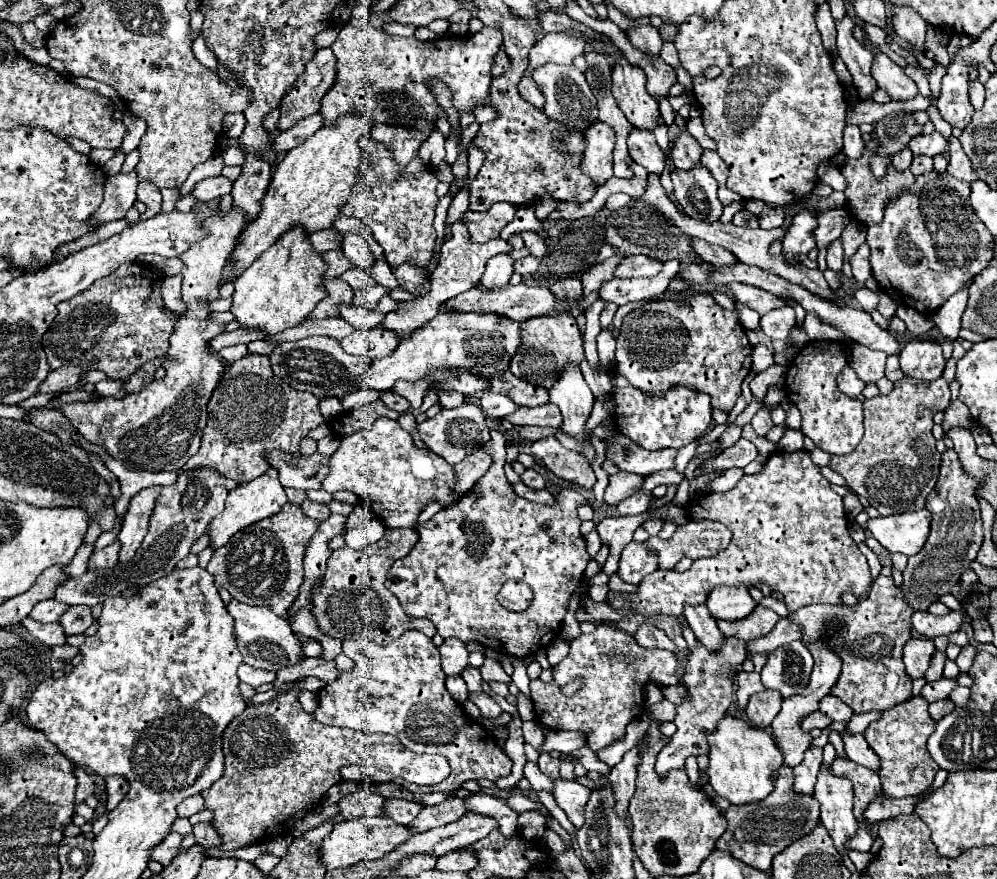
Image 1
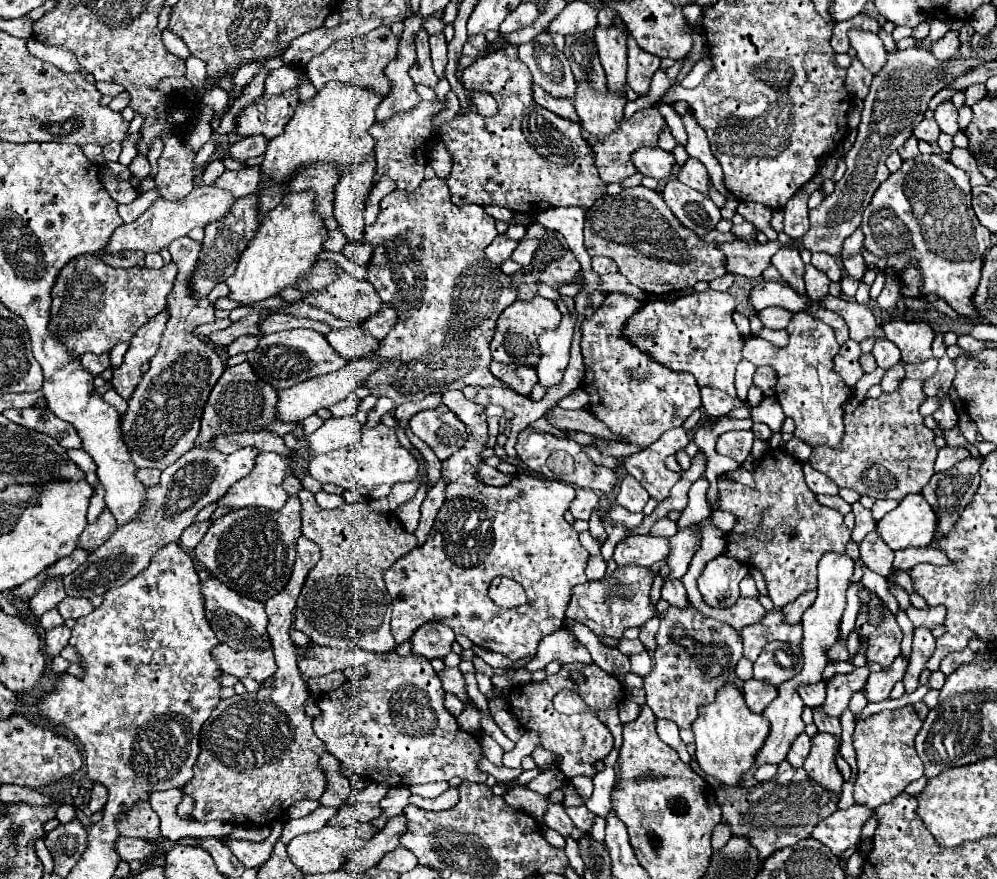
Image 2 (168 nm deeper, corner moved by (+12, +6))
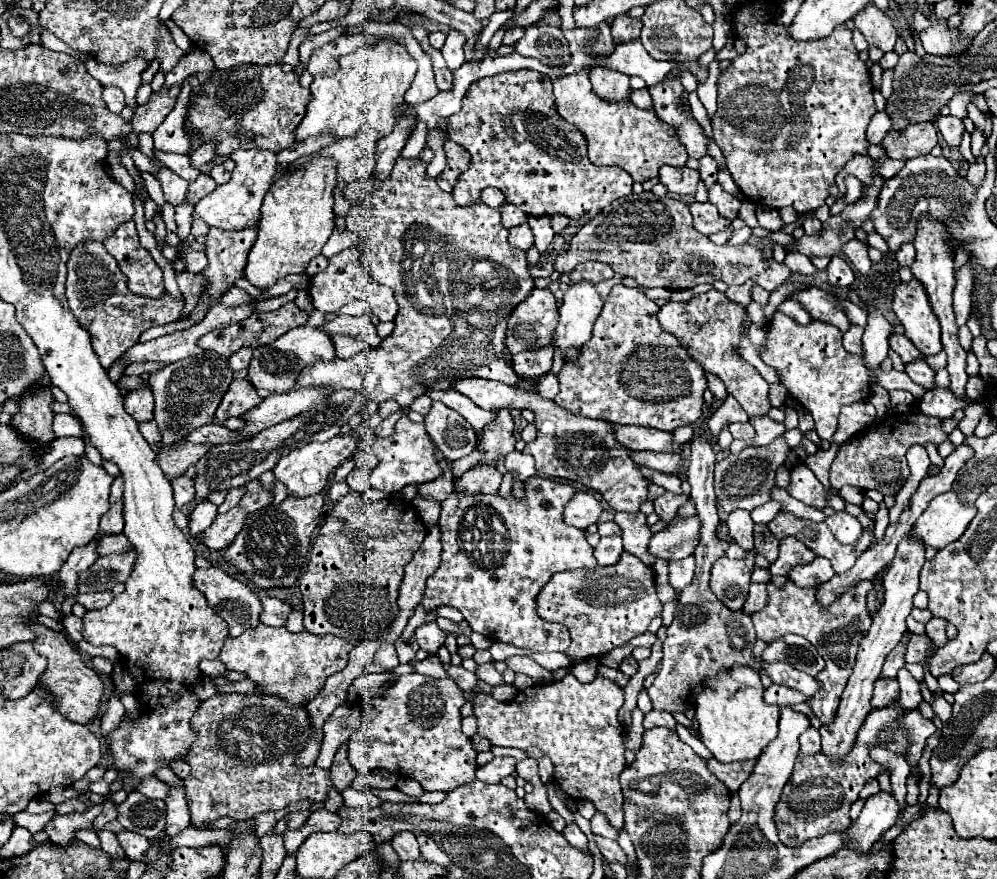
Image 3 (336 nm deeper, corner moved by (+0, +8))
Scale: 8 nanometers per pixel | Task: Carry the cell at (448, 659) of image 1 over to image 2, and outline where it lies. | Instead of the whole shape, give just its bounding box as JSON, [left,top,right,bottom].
[411,622,455,660]

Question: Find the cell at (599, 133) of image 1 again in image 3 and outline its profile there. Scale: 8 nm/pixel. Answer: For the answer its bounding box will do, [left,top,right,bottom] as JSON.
[591,66,631,100]

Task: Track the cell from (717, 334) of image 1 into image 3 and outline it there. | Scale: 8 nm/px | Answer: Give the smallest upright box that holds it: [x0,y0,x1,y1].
[659,290,771,418]

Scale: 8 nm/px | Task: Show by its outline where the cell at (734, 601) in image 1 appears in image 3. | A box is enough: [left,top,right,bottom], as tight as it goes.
[711,552,753,610]

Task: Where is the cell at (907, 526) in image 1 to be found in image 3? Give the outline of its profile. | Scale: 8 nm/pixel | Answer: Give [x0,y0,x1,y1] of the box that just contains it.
[913,492,975,550]

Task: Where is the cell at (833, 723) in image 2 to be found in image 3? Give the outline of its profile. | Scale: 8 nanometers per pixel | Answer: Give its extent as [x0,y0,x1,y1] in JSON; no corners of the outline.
[751,580,873,724]

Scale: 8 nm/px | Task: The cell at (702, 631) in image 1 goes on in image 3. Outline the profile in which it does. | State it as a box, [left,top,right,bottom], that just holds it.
[669,556,695,590]

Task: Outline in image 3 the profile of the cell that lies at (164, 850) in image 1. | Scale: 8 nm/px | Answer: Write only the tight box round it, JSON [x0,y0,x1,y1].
[117,830,151,860]

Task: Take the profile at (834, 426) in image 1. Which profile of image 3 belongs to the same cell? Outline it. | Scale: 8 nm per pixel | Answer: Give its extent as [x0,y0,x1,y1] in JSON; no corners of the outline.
[761,312,871,440]

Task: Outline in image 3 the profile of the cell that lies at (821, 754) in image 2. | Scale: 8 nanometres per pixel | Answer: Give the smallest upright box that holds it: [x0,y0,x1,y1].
[819,532,925,760]

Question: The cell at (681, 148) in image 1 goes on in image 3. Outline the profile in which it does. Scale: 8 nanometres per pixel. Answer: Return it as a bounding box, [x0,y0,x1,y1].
[709,184,741,222]

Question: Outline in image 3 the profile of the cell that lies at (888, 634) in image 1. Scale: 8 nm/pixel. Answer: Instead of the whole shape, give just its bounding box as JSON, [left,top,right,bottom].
[905,634,933,664]

